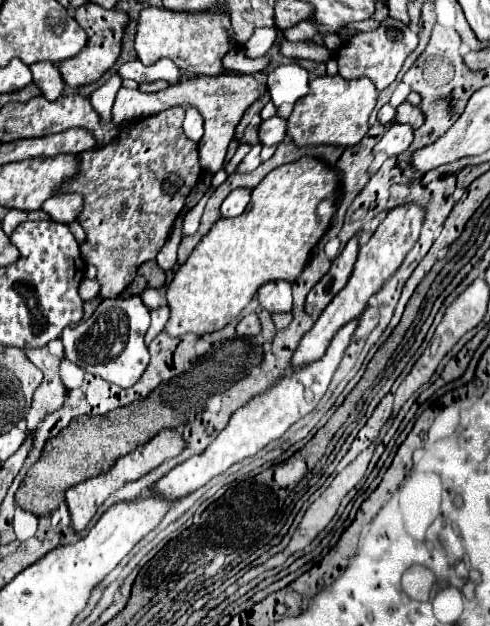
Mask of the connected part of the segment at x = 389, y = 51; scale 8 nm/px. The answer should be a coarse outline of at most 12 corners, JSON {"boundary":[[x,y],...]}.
{"boundary":[[385,18],[337,52],[339,74],[377,90],[397,78],[417,36]]}

